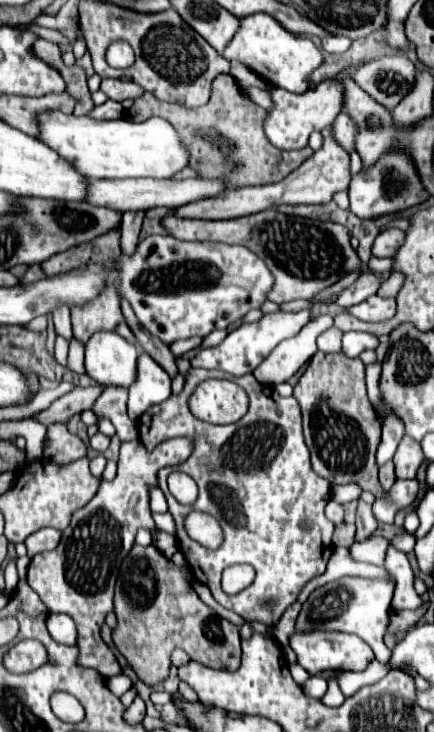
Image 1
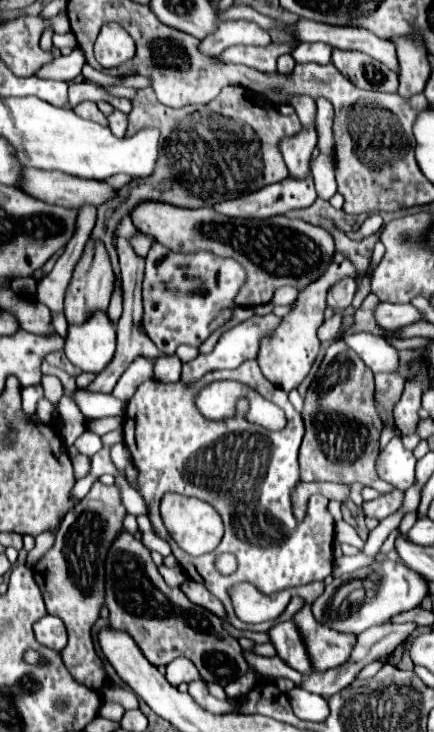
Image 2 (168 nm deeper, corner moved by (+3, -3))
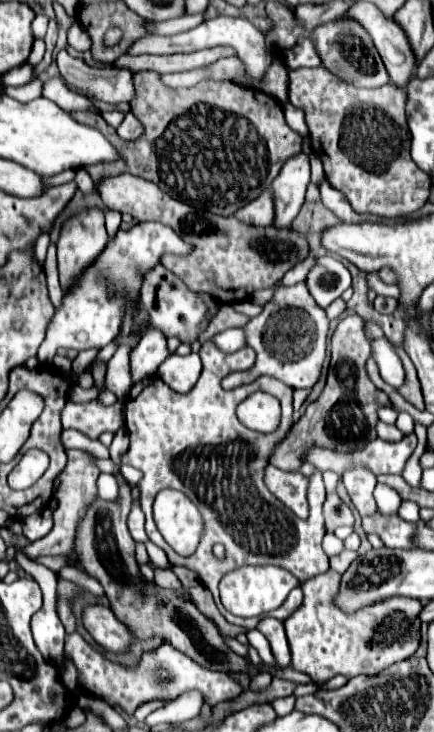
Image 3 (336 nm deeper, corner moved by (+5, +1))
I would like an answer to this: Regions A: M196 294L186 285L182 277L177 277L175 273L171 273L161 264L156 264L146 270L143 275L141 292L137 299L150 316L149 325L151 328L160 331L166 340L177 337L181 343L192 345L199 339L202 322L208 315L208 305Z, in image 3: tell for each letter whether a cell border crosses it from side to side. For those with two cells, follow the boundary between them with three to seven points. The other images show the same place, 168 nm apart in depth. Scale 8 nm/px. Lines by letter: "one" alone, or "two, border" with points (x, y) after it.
A: one

